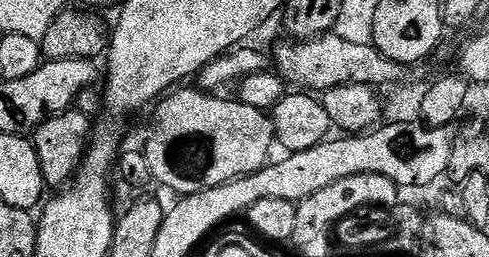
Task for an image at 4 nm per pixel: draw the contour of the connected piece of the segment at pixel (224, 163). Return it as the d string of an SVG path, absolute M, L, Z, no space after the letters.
M178 88L175 89L173 92L167 93L165 97L163 97L161 101L159 101L157 105L153 107L153 110L155 109L154 119L152 119L150 122L150 135L148 135L146 138L146 146L144 145L144 153L146 155L146 159L148 160L148 168L152 172L152 176L154 177L154 182L157 183L157 185L160 184L162 186L167 186L167 188L170 190L175 190L176 192L175 195L178 196L195 194L196 192L204 192L208 188L220 188L224 184L228 184L229 182L231 182L234 178L239 178L240 176L244 176L245 174L255 174L257 170L262 169L263 166L267 165L267 163L271 161L272 155L270 155L270 149L272 149L273 146L276 146L276 135L274 133L274 123L272 121L271 115L267 113L267 111L257 110L256 108L248 108L248 104L244 104L243 102L239 102L237 100L231 100L231 102L229 102L229 100L226 98L216 98L220 96L215 96L213 93L210 92L203 92L201 89L198 88L194 88L194 90L182 90L182 89L186 89L186 88Z

